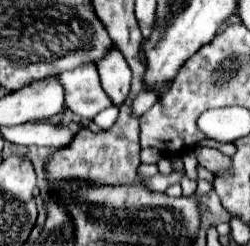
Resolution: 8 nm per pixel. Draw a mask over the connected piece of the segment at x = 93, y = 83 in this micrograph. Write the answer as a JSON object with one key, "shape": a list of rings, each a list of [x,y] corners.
{"shape":[[[81,65],[75,71],[61,73],[59,81],[65,91],[65,107],[81,119],[93,119],[99,111],[111,107],[95,65]]]}

